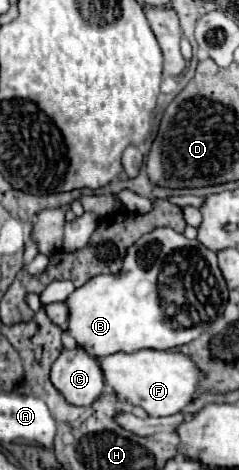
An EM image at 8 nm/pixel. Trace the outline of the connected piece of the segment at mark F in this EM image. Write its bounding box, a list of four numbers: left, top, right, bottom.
[101,350,205,416]

